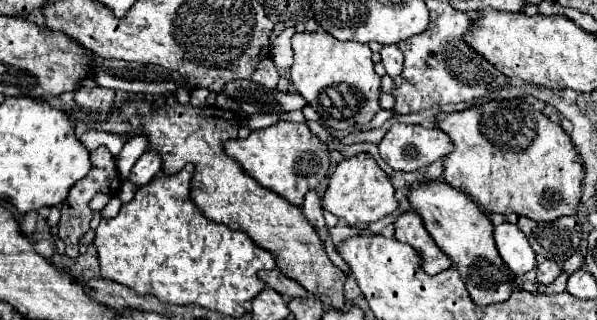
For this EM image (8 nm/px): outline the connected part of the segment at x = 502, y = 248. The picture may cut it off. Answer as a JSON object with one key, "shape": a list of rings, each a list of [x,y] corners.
{"shape":[[[502,222],[494,226],[494,242],[502,260],[516,276],[526,274],[536,266],[536,254],[516,224]]]}

